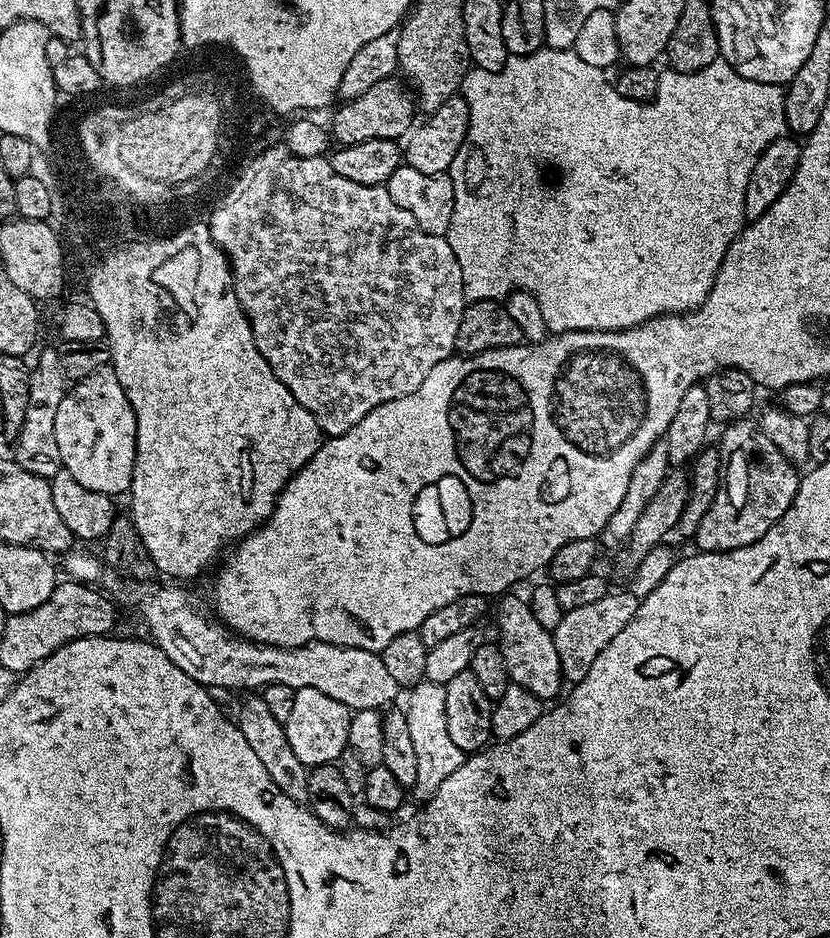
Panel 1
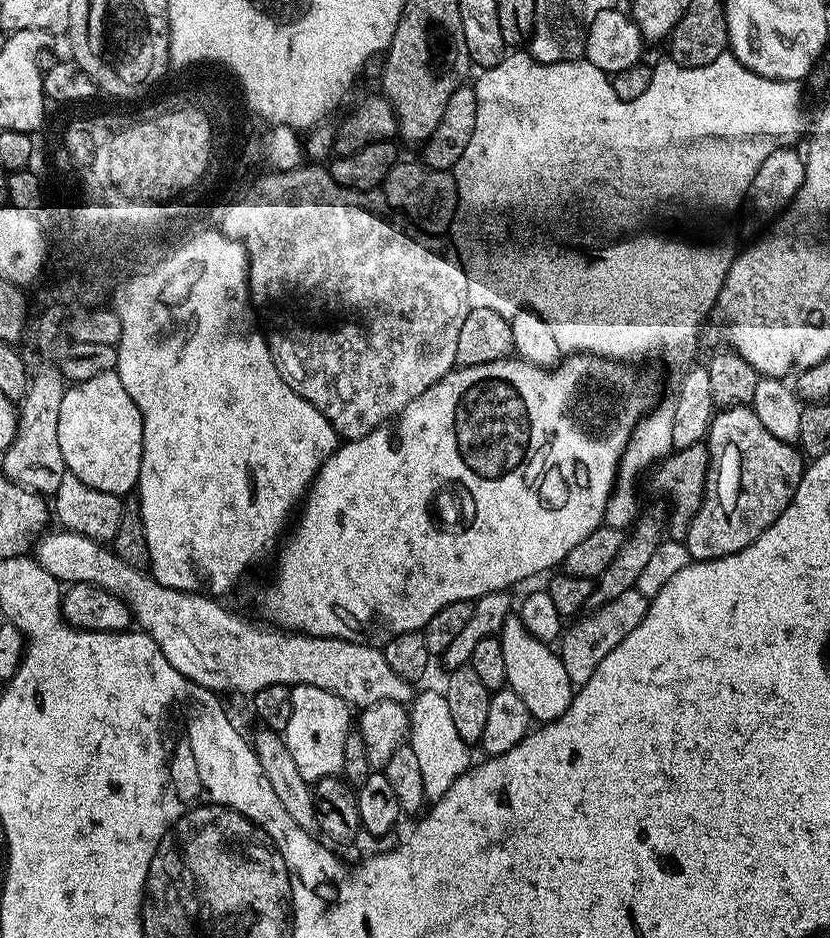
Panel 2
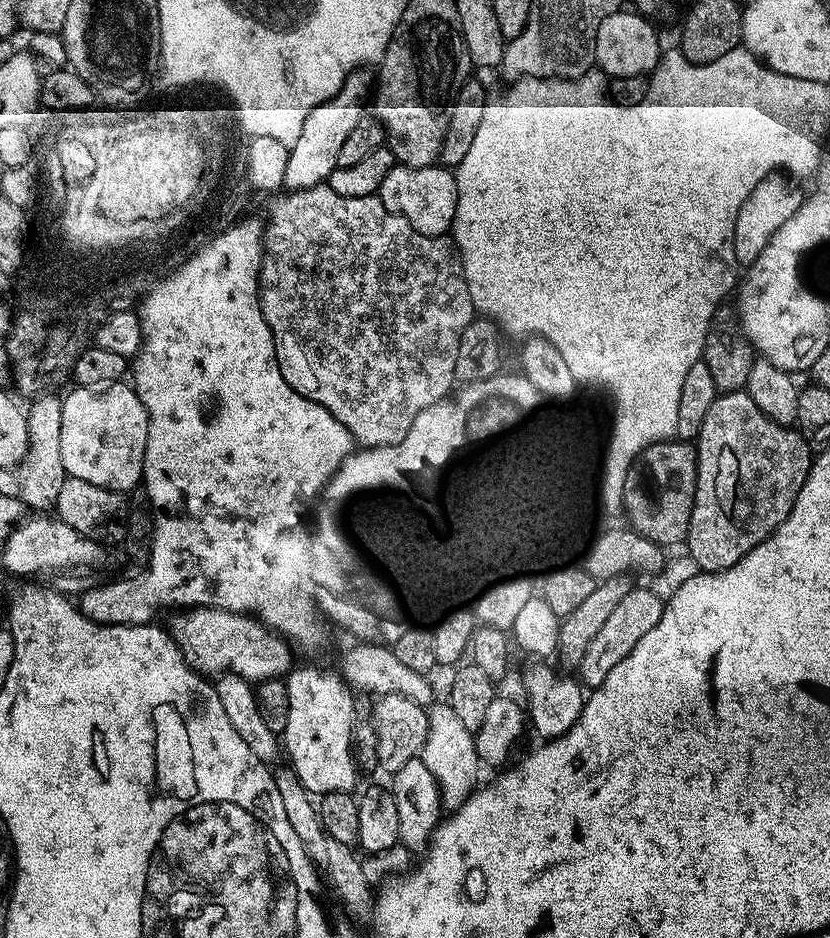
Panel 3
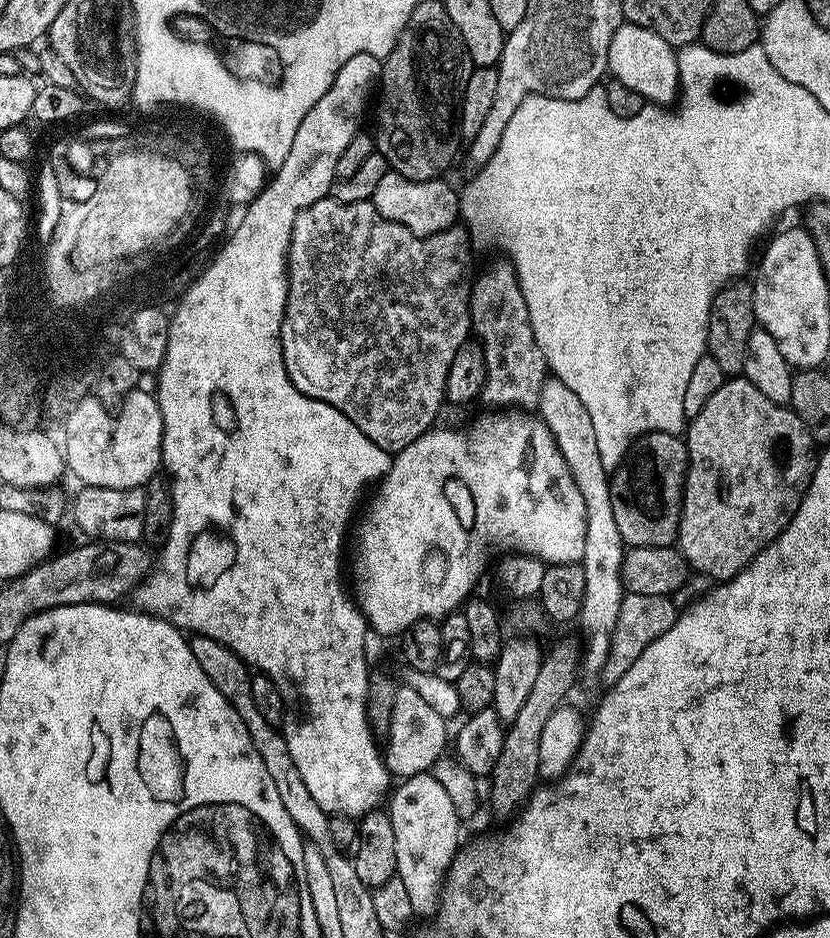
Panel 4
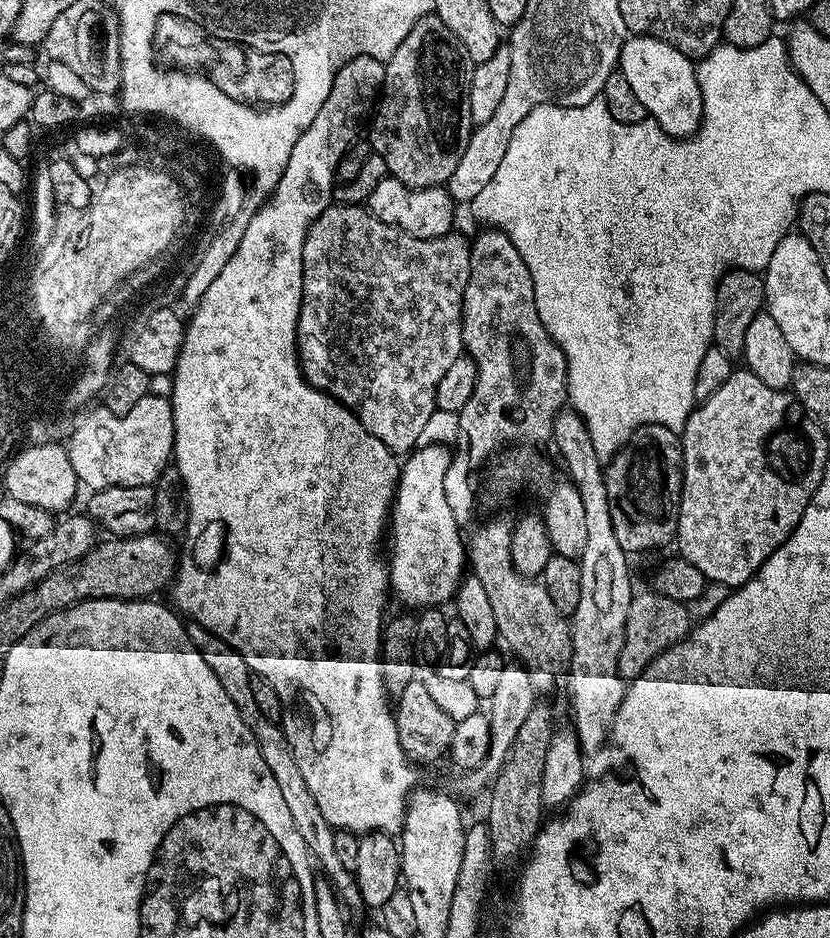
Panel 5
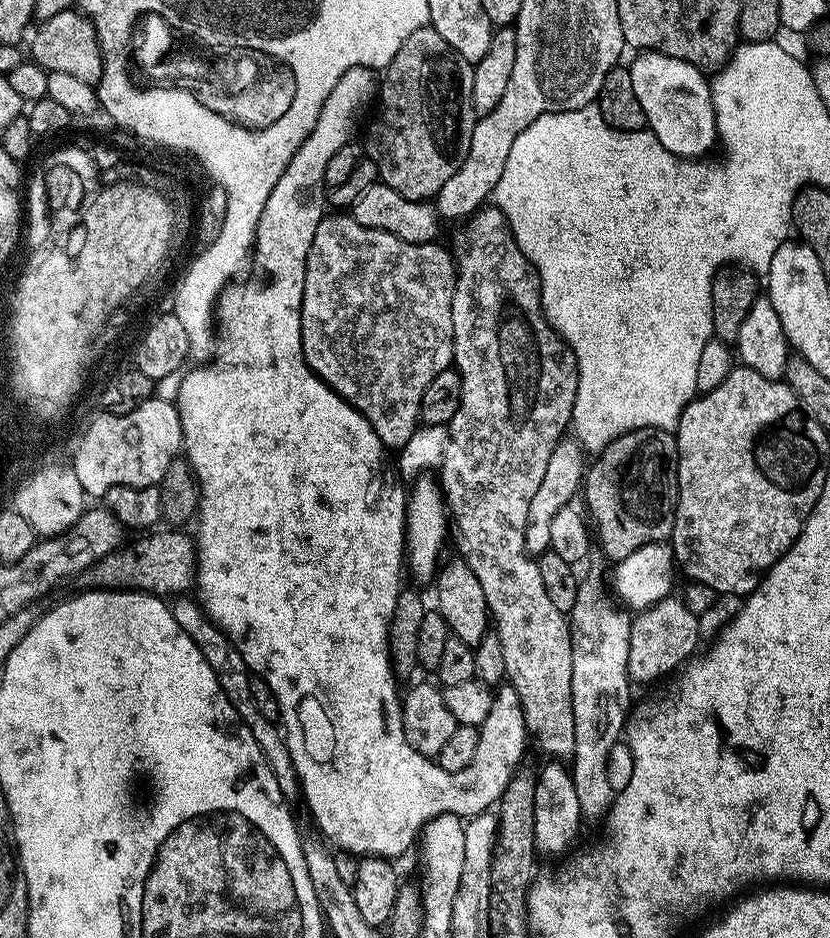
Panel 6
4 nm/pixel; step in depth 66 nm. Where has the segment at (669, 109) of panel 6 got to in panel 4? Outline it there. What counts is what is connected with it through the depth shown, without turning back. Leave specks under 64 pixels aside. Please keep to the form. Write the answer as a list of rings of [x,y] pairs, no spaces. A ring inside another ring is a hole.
[[[622,22],[608,46],[608,68],[615,79],[628,88],[635,88],[641,96],[653,105],[667,105],[667,100],[677,99],[681,69],[673,45],[666,43],[654,30],[646,26]],[[648,56],[652,60],[648,60]],[[652,99],[652,100],[651,100]]]

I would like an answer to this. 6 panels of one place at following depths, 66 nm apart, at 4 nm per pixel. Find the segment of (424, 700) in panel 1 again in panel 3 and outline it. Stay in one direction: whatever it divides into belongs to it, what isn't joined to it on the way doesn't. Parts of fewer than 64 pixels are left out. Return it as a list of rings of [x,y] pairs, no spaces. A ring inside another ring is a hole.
[[[433,703],[427,713],[427,738],[420,759],[440,788],[441,807],[445,811],[453,812],[465,803],[477,783],[475,780],[480,763],[477,758],[475,737],[459,721],[458,714],[454,713],[451,704]]]

